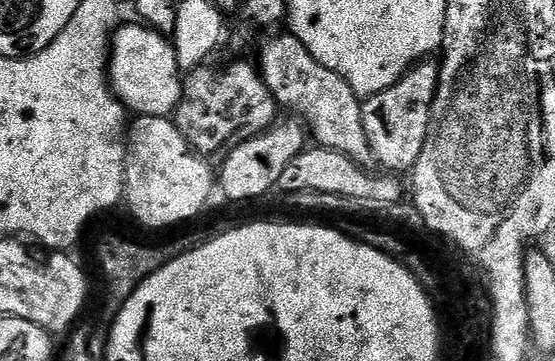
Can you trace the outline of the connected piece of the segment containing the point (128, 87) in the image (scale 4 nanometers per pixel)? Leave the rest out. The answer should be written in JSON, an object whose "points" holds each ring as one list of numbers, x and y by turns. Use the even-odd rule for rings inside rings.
{"points":[[142,23,136,25,123,24,116,30,110,46,109,58,109,85,115,96,124,107,137,116,168,117,171,116,181,101,181,87,183,76,180,65,177,63,175,44,163,33,154,32,153,29]]}

